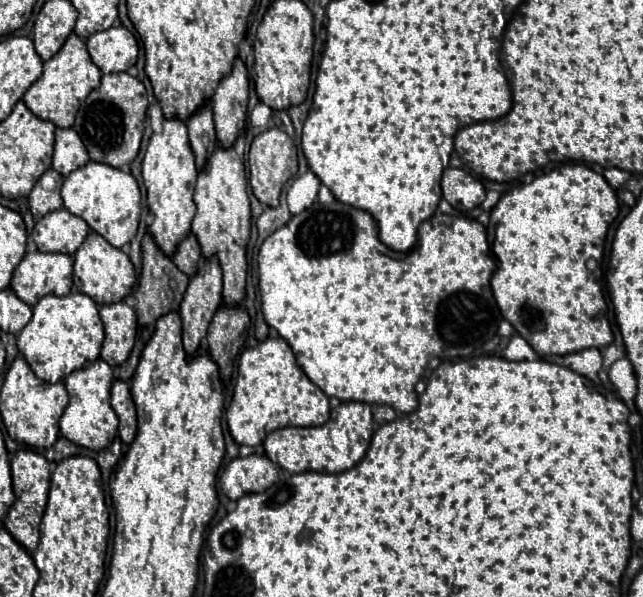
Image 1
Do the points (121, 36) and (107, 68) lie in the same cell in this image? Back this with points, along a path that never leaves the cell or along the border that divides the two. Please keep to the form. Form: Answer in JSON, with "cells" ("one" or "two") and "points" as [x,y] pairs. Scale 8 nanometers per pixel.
{"cells":"one","points":[[111,55]]}

